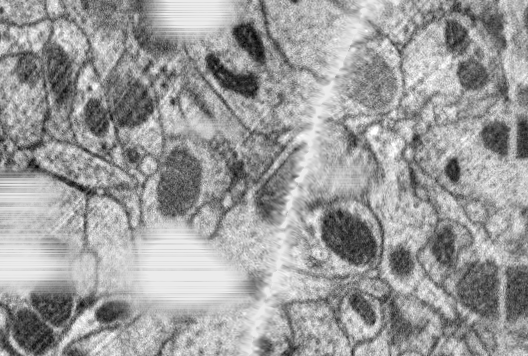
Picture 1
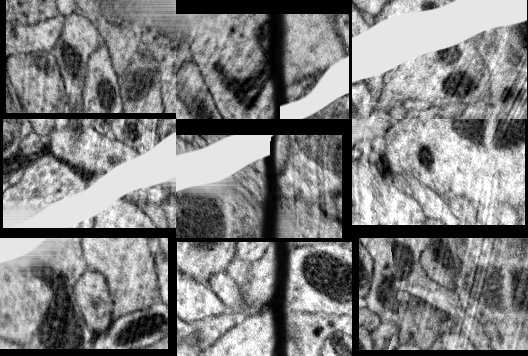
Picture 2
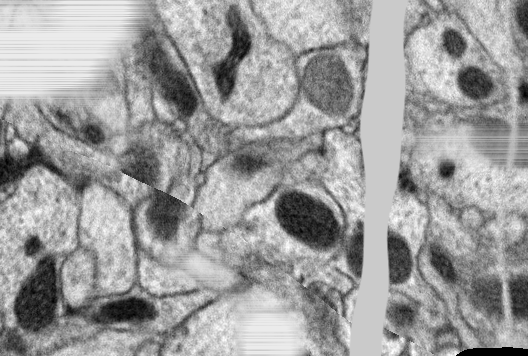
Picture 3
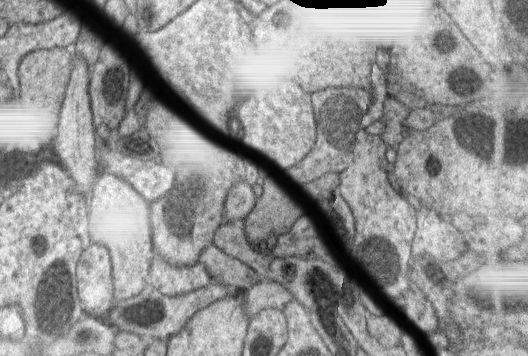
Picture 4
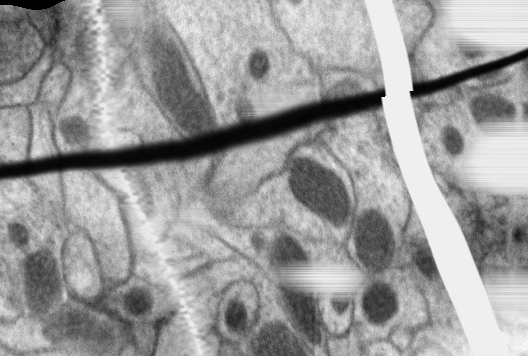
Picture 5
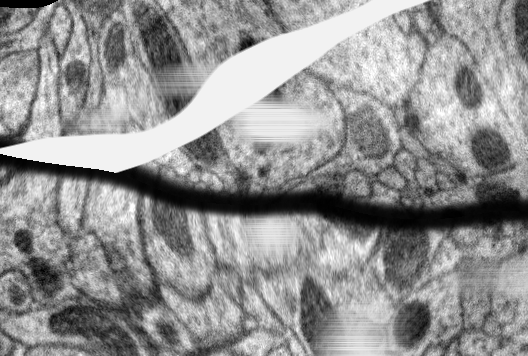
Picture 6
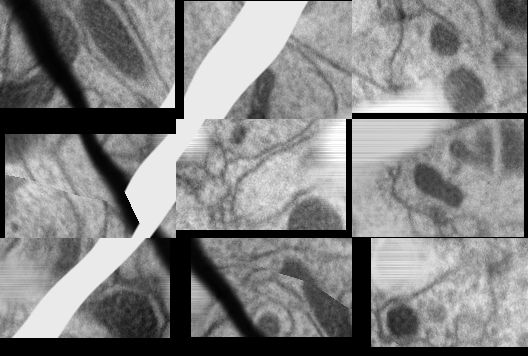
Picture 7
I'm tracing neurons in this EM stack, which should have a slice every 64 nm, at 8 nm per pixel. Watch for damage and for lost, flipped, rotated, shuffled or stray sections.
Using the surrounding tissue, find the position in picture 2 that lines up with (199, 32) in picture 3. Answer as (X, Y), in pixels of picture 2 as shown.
(223, 50)

